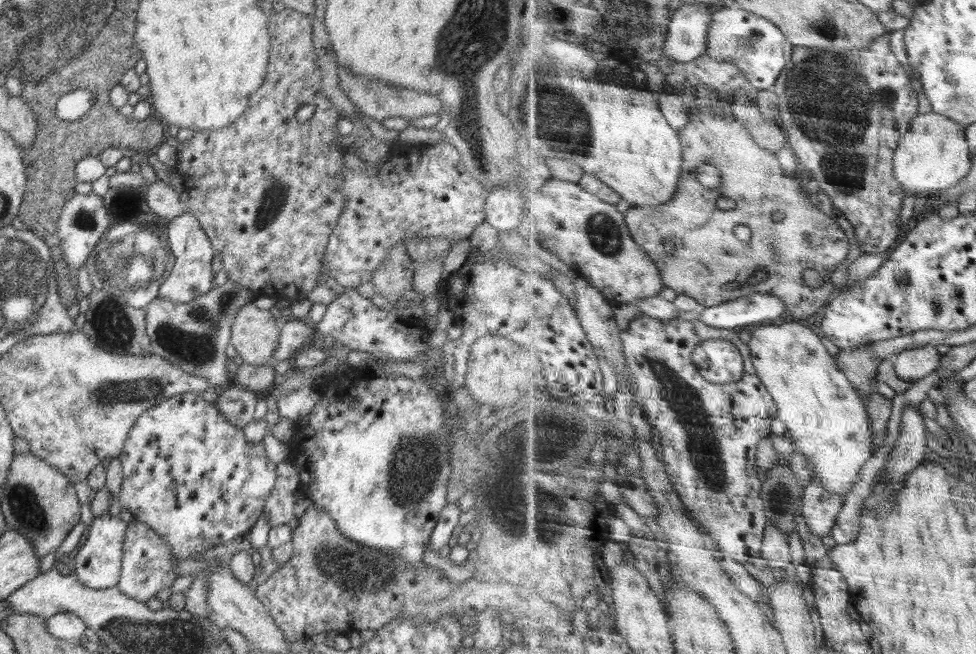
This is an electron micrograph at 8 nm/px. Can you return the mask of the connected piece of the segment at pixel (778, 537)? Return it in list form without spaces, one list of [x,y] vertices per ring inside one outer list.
[[[768,522],[763,558],[768,561],[770,569],[788,569],[792,566],[792,550],[788,534],[773,522]]]

